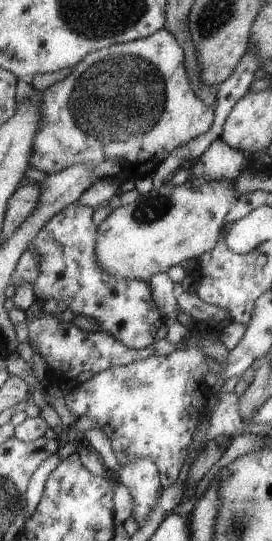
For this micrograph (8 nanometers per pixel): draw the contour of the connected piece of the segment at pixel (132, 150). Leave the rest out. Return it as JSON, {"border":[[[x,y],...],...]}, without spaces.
{"border":[[[167,29],[147,38],[93,51],[74,66],[69,76],[44,92],[35,90],[30,79],[20,78],[17,102],[24,99],[36,101],[43,114],[43,122],[33,144],[30,168],[52,175],[83,163],[93,169],[95,183],[104,178],[114,178],[122,183],[152,176],[170,152],[210,131],[216,118],[213,108],[196,96],[185,65],[184,48]]]}

